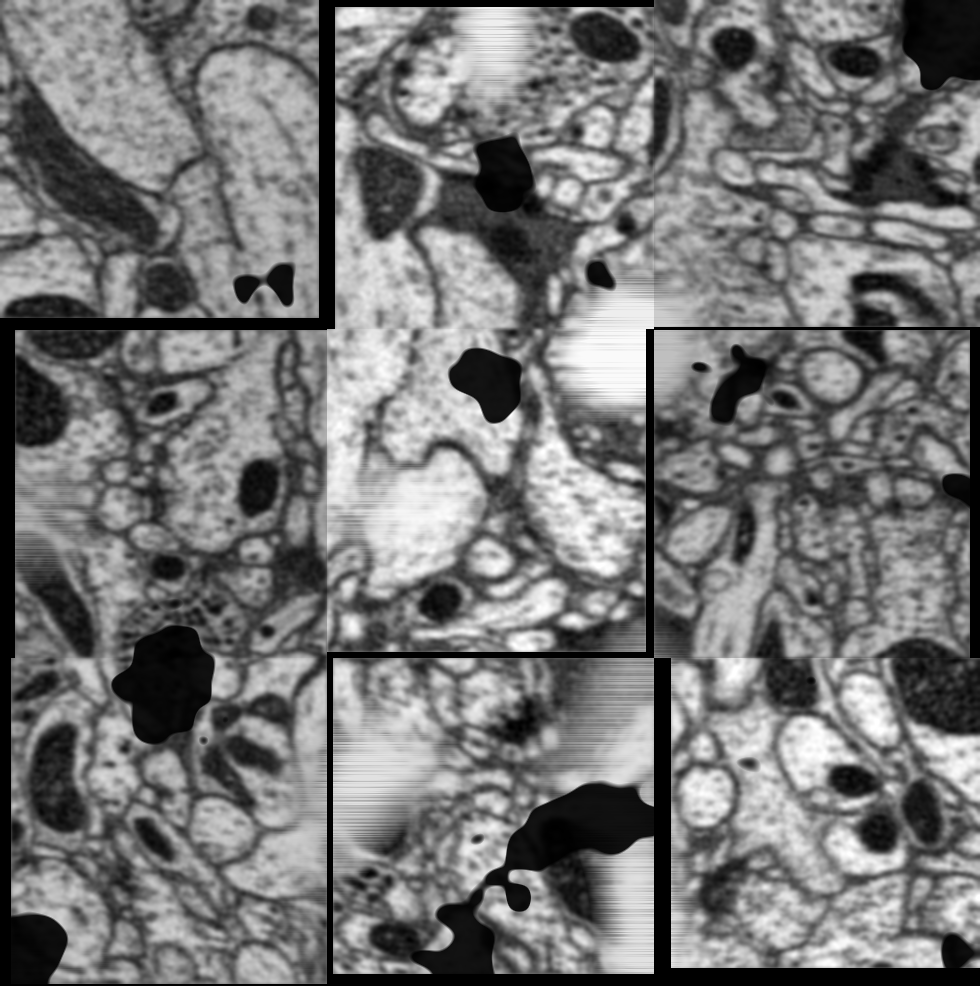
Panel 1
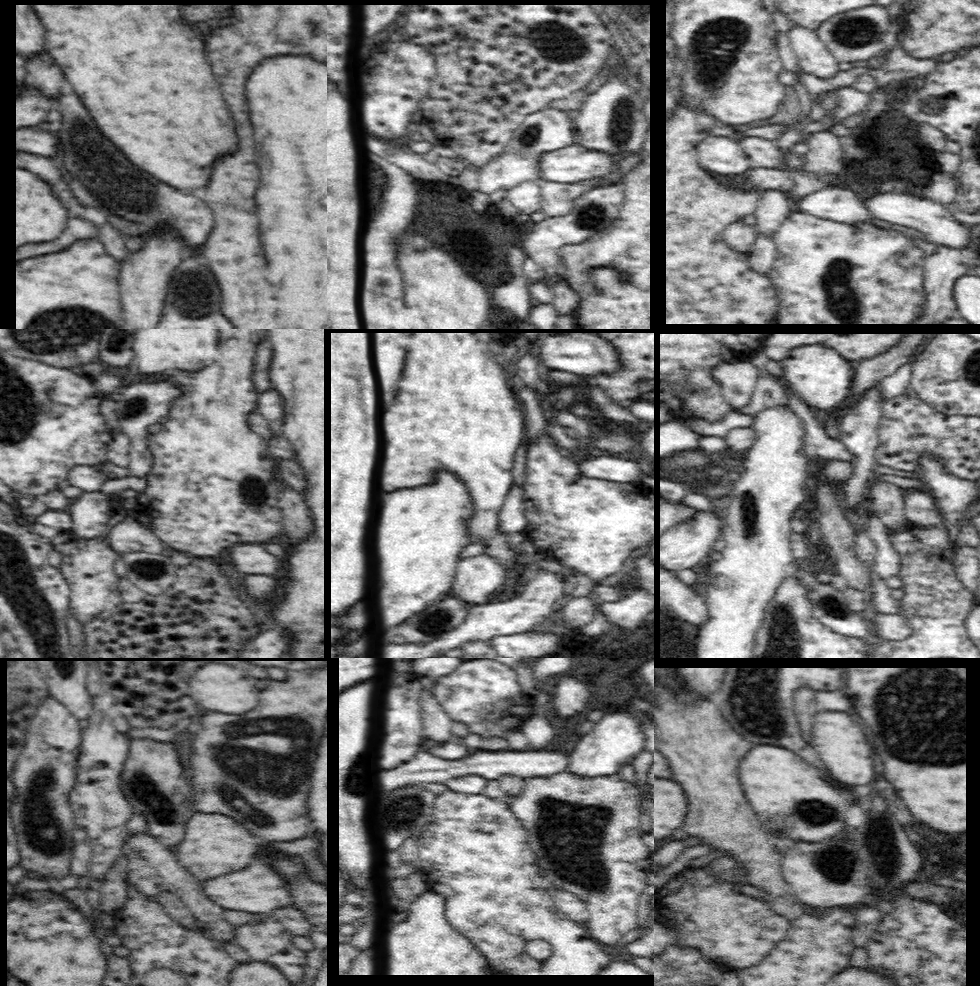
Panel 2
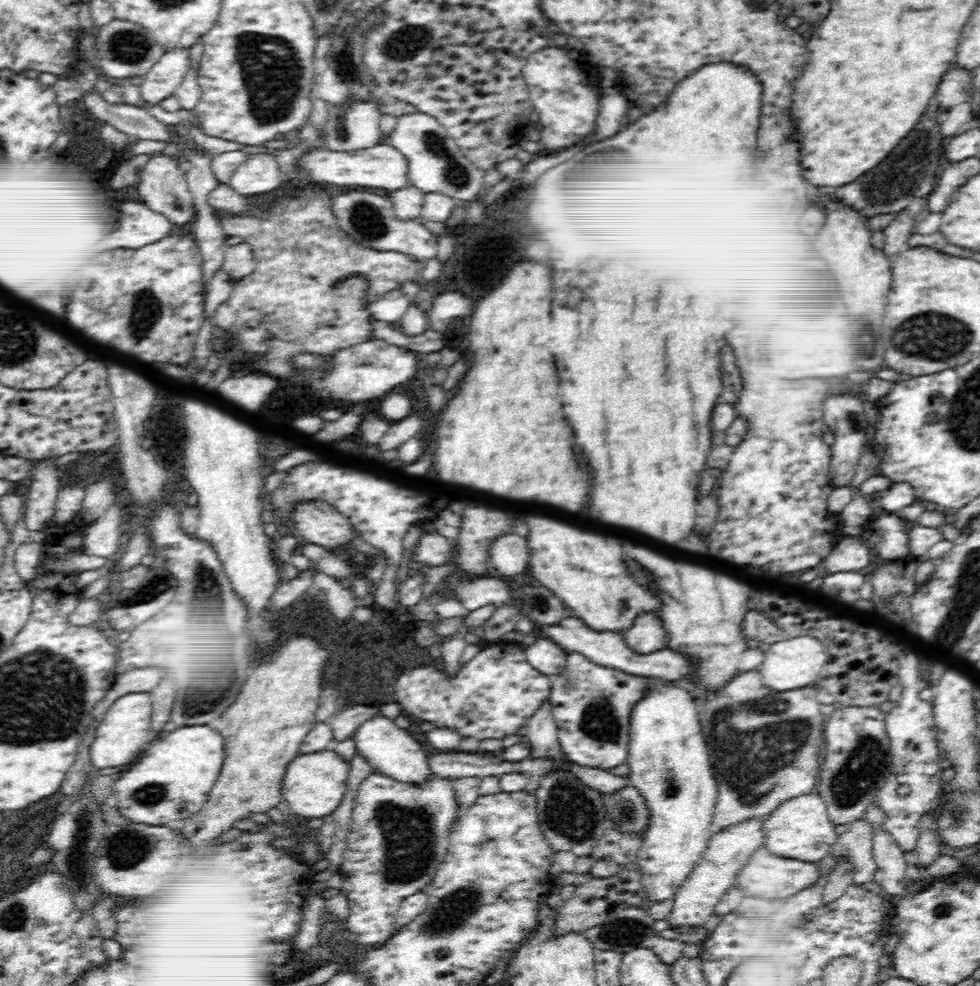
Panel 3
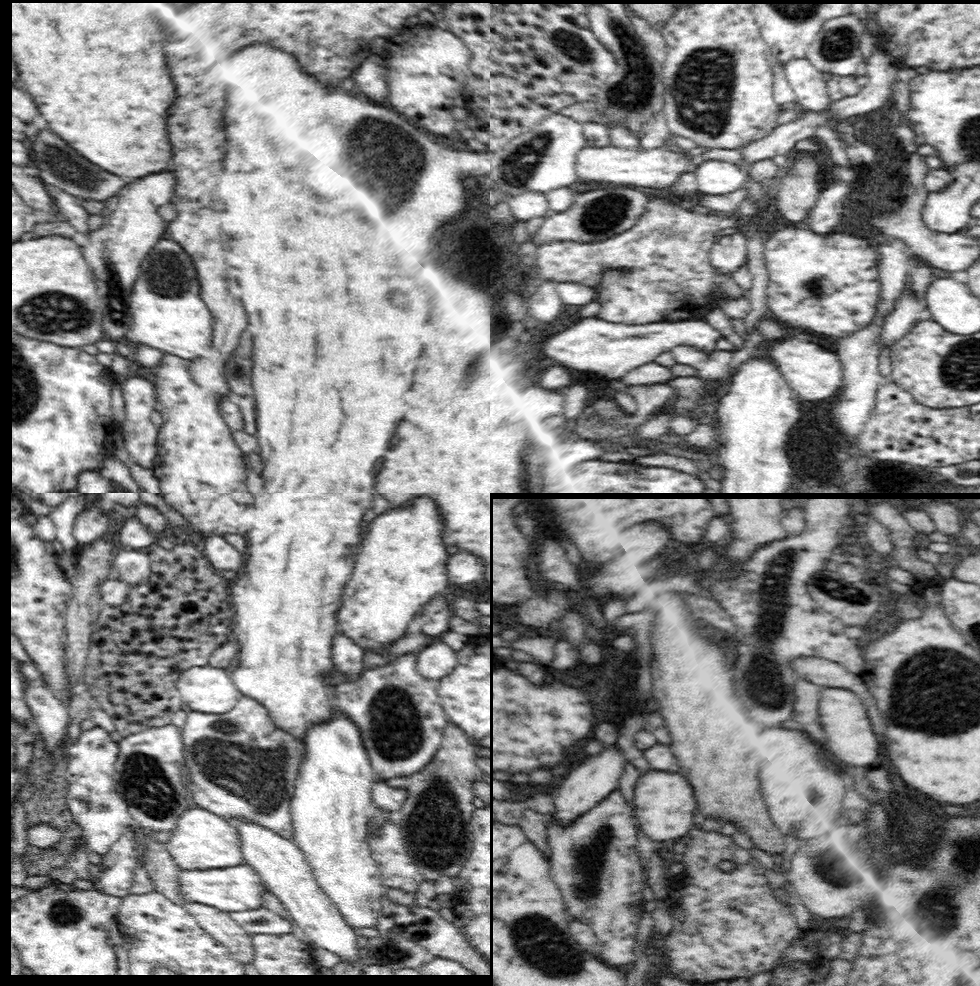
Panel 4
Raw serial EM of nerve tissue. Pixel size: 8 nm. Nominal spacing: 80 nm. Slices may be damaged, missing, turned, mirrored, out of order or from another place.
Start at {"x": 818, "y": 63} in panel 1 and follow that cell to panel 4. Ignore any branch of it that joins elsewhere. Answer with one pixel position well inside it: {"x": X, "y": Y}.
{"x": 808, "y": 83}

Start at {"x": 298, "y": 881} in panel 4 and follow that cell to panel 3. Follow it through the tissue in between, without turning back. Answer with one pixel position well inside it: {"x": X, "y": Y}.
{"x": 728, "y": 851}

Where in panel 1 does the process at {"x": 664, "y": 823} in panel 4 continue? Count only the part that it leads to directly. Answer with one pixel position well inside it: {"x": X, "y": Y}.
{"x": 706, "y": 796}

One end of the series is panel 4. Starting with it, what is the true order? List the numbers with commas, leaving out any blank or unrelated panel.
4, 3, 2, 1

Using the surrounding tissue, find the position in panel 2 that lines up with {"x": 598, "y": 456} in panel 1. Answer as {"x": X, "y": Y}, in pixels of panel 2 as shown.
{"x": 595, "y": 458}

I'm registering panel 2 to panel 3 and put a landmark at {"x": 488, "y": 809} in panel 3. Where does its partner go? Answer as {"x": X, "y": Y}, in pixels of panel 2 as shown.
{"x": 487, "y": 808}

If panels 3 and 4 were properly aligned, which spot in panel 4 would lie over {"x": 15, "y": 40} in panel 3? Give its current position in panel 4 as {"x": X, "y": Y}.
{"x": 946, "y": 35}

